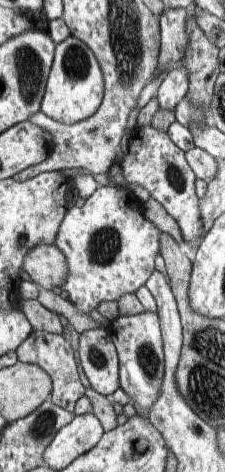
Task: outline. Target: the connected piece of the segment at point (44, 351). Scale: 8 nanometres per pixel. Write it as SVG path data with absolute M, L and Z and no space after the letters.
M32 330L30 337L24 343L20 343L16 351L20 362L39 365L51 374L51 382L54 387L49 400L55 402L62 409L68 410L68 413L74 414L74 405L76 405L80 397L85 395L87 389L80 380L80 373L78 373L78 365L76 365L76 357L74 357L72 345L64 339L62 334Z

